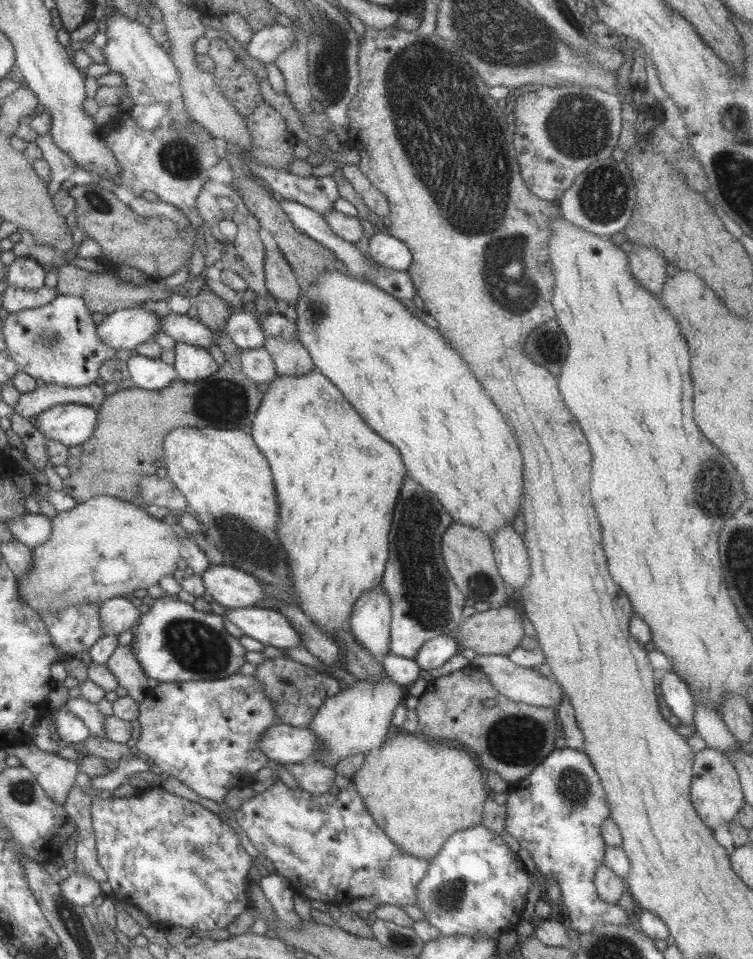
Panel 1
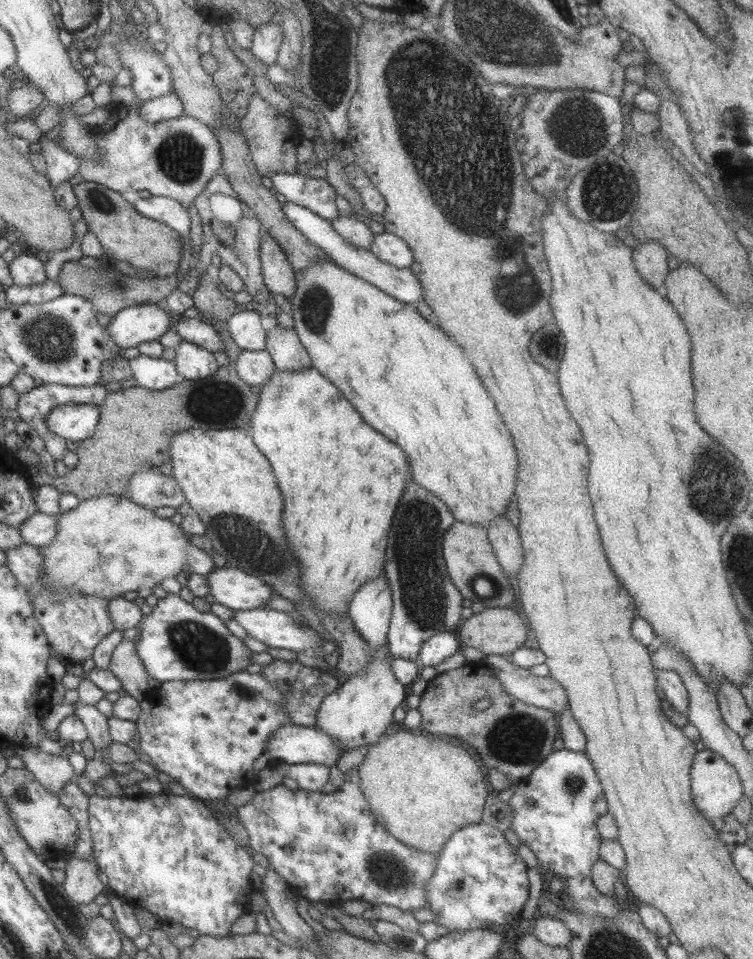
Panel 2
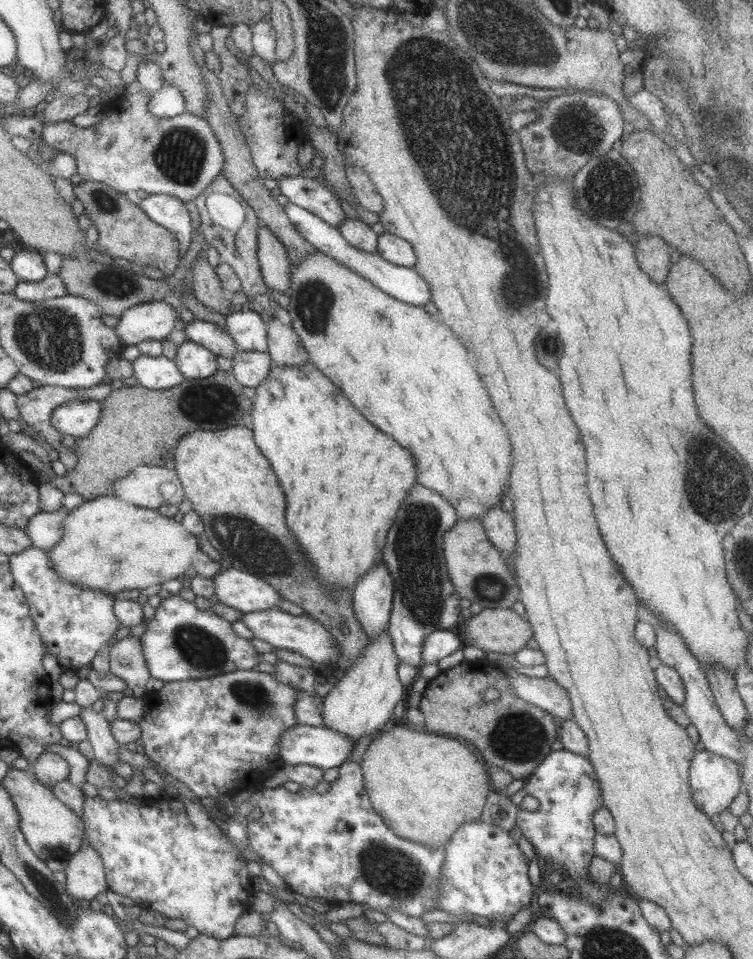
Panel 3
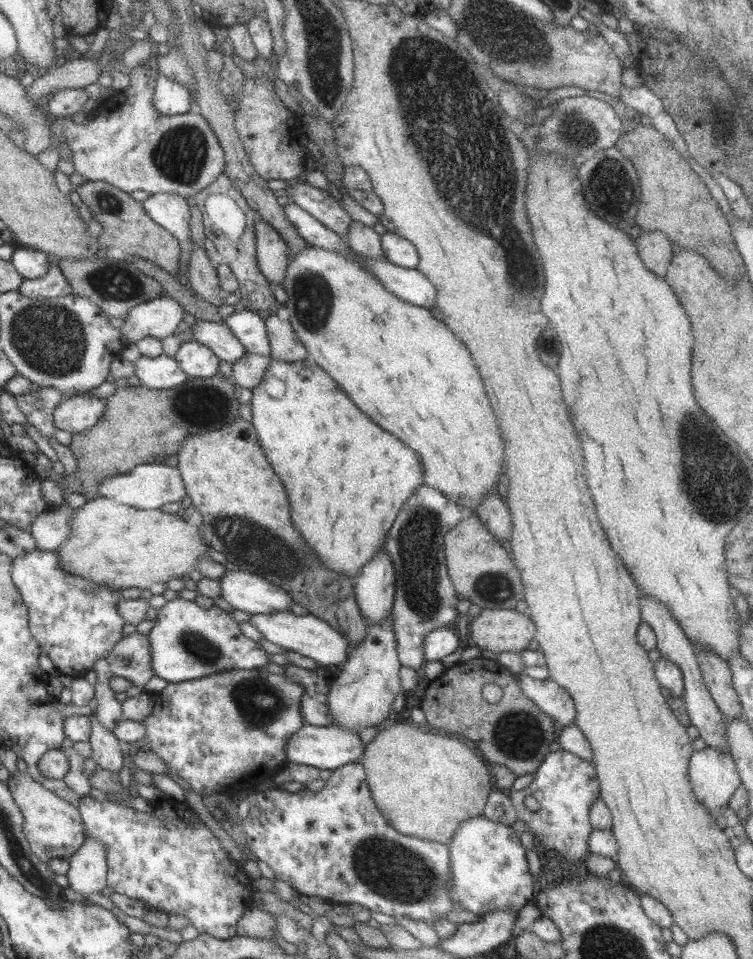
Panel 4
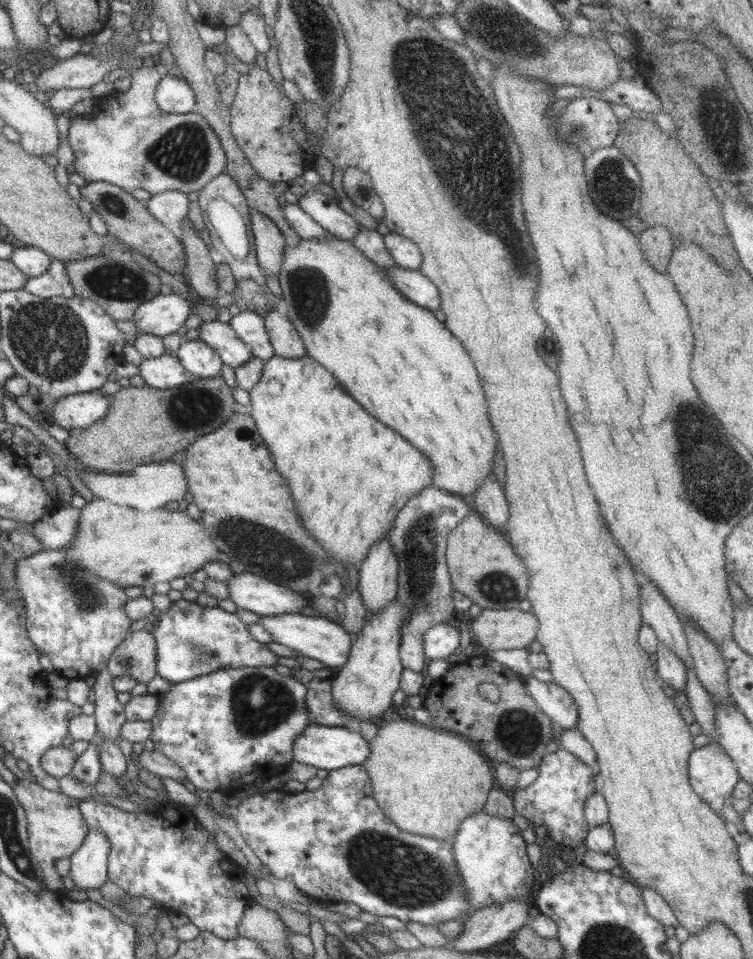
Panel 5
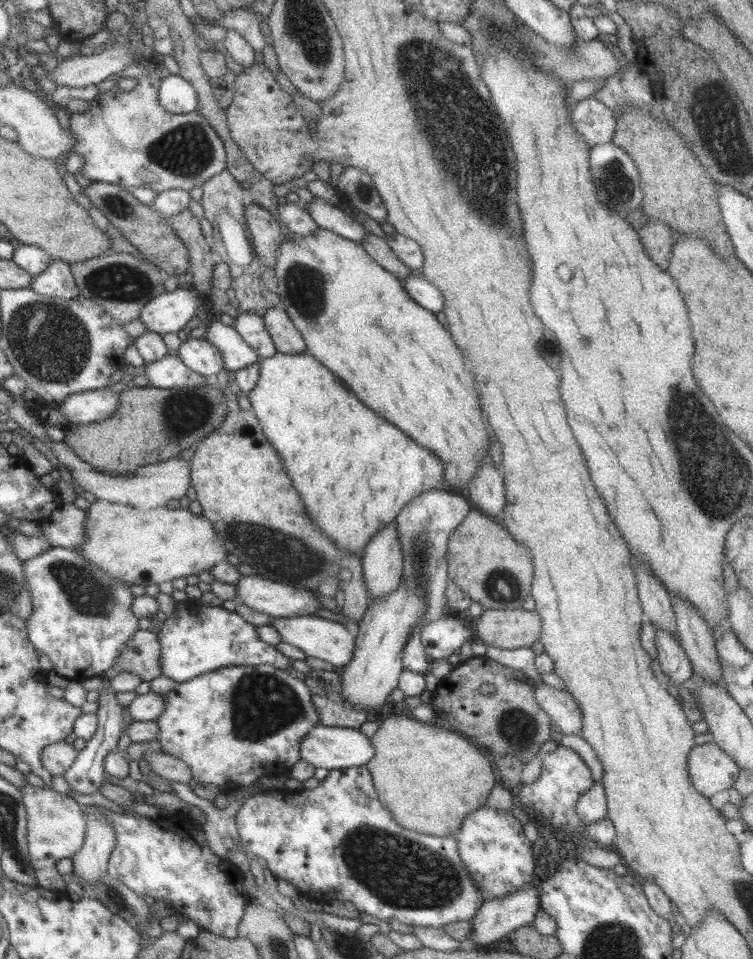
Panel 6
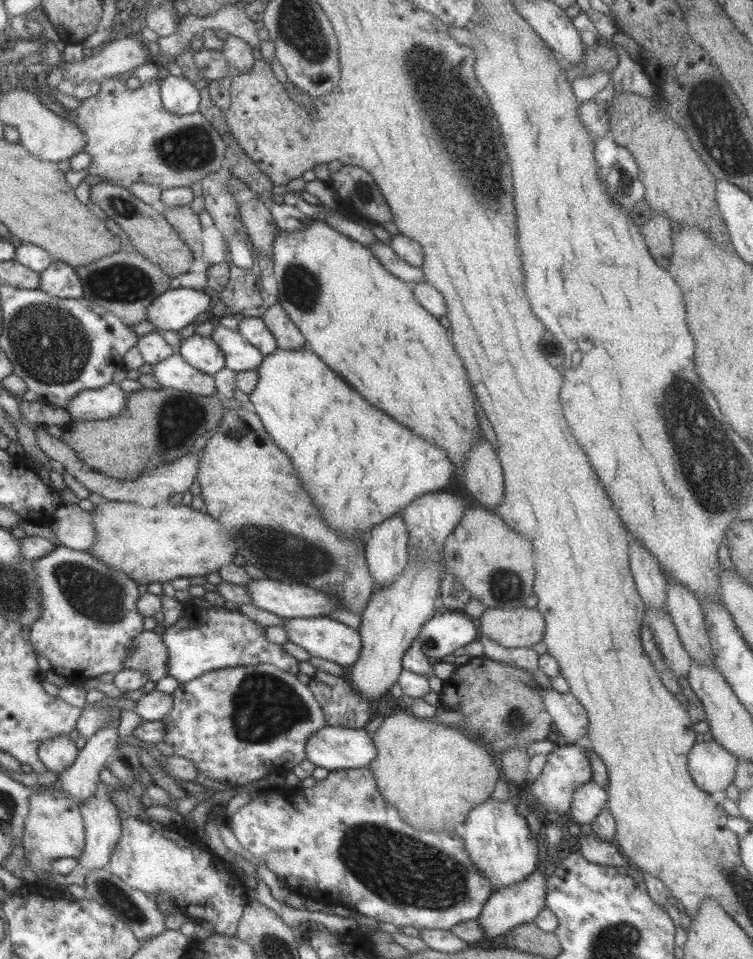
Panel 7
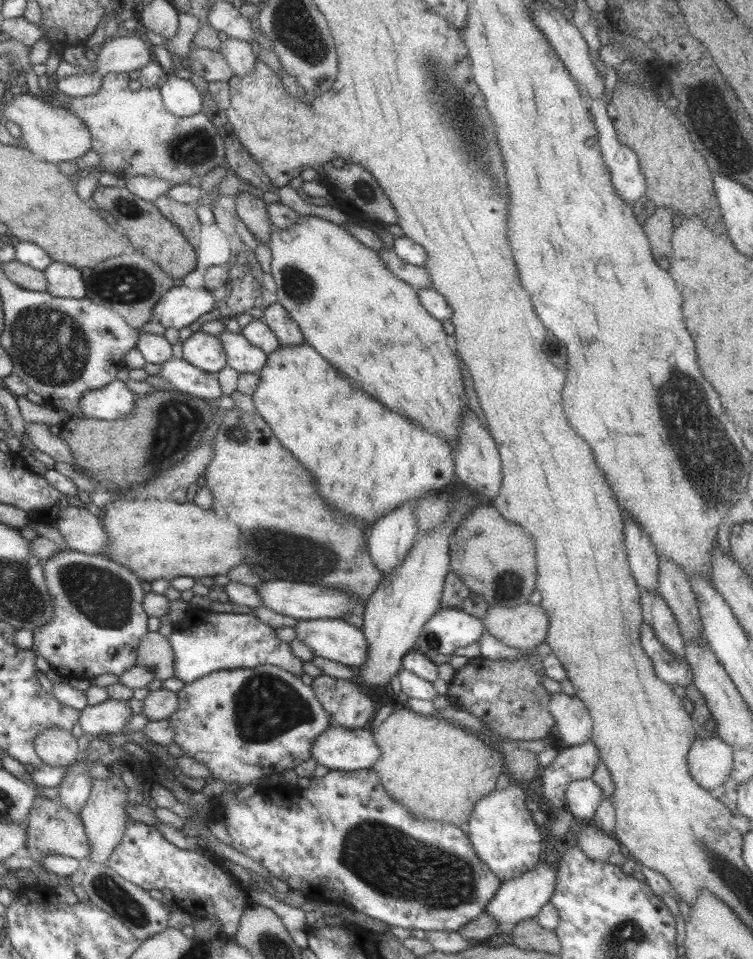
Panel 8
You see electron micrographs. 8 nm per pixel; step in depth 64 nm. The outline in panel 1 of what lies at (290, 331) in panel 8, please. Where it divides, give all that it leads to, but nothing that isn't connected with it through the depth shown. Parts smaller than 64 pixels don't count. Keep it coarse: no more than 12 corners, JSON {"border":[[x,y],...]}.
{"border":[[271,336],[264,347],[277,374],[302,376],[316,370],[298,337]]}

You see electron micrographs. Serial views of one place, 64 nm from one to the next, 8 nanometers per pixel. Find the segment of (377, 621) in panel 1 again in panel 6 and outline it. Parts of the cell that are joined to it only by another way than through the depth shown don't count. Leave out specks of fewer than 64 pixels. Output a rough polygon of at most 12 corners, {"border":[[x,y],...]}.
{"border":[[396,522],[370,539],[361,565],[370,602],[400,587]]}

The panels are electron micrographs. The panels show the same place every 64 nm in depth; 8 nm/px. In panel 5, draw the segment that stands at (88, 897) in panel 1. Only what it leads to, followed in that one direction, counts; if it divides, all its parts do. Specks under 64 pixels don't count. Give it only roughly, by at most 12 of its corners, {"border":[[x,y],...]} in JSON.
{"border":[[97,828],[70,856],[75,888],[109,880],[111,846]]}

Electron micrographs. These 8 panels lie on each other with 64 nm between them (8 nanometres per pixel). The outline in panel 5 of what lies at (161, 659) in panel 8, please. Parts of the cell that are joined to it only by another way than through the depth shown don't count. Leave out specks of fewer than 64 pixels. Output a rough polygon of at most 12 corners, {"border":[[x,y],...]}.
{"border":[[132,631],[107,662],[115,677],[148,684],[156,672],[156,641]]}

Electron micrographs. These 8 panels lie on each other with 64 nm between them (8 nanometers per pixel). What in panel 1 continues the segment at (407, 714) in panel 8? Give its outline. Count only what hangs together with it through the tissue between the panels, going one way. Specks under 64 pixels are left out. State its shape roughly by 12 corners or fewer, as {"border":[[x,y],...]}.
{"border":[[399,734],[353,784],[404,852],[478,826],[491,791],[464,750]]}

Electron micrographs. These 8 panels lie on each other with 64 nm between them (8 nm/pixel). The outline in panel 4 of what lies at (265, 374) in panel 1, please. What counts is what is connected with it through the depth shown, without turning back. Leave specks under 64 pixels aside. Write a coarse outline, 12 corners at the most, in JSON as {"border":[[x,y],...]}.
{"border":[[244,353],[232,381],[251,391],[262,382],[271,355]]}

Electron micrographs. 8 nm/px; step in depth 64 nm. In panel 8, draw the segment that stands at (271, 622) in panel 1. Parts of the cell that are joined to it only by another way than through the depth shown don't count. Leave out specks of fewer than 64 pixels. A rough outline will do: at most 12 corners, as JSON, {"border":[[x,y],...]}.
{"border":[[342,618],[297,619],[296,638],[316,656],[354,668],[365,634]]}

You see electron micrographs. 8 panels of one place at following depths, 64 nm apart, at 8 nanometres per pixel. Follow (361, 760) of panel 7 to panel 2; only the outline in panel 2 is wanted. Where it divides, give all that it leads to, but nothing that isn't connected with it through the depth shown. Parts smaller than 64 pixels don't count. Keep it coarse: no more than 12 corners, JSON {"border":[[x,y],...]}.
{"border":[[282,725],[268,740],[288,764],[332,766],[344,753],[319,728]]}

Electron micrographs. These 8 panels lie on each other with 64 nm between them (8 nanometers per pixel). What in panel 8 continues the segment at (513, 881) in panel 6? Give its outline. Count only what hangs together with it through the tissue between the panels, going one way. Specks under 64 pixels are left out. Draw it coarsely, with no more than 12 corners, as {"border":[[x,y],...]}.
{"border":[[511,783],[475,803],[466,834],[502,883],[534,870],[543,837]]}

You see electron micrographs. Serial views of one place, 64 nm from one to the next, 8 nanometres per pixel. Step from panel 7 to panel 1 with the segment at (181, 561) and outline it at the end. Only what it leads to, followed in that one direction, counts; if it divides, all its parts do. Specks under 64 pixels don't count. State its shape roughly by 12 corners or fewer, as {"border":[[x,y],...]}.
{"border":[[92,497],[52,519],[18,597],[56,614],[172,575],[170,525]]}

